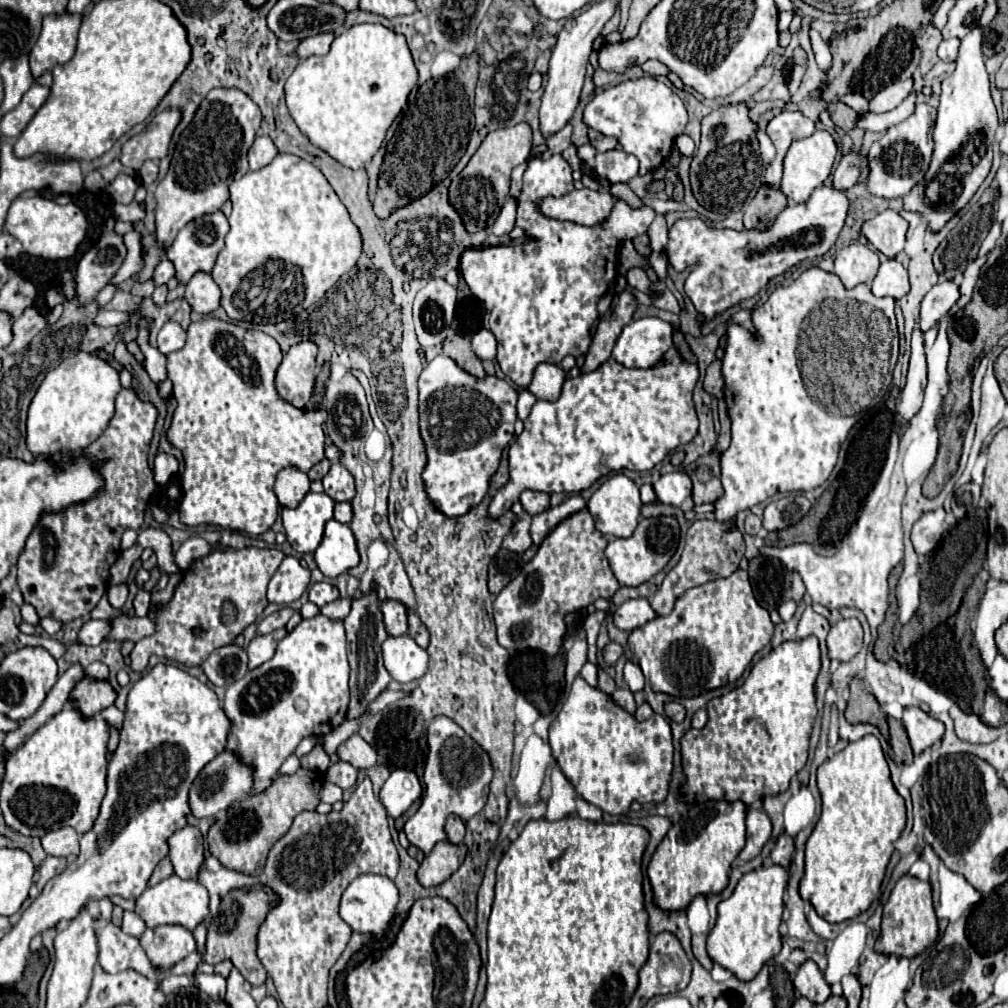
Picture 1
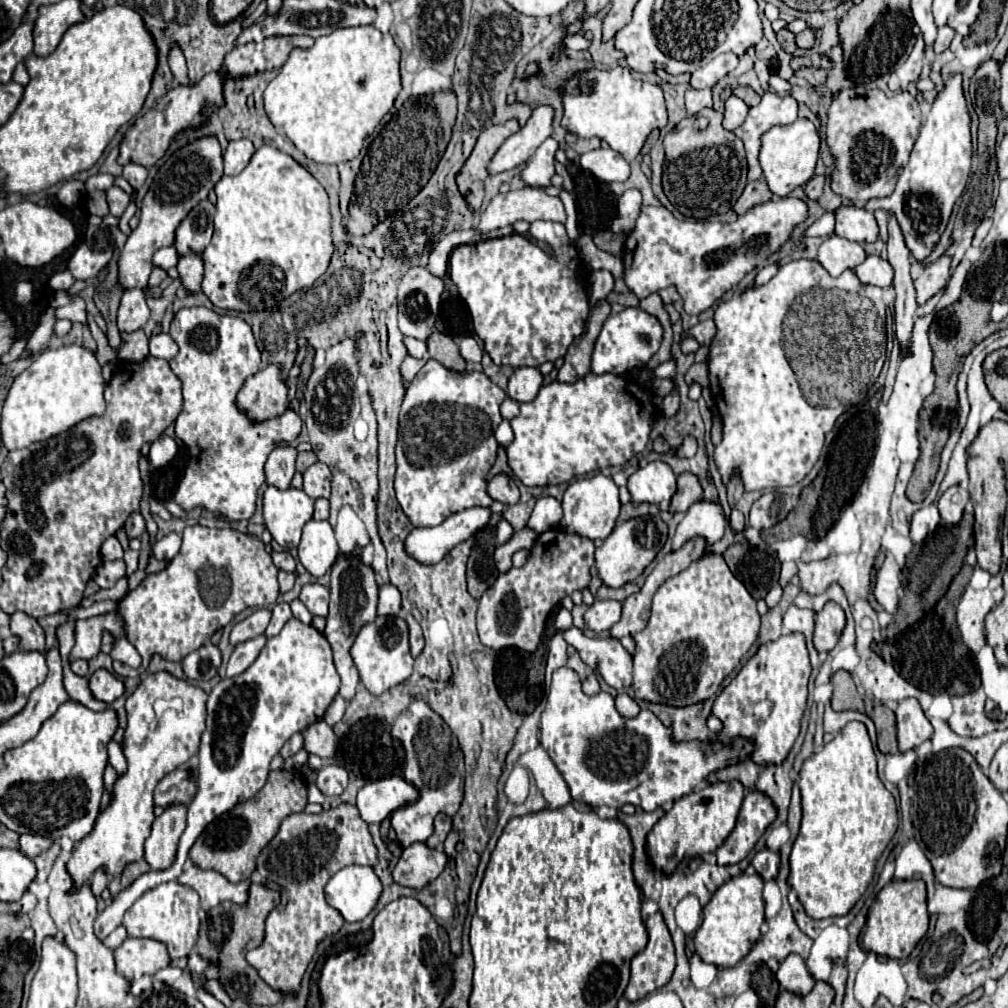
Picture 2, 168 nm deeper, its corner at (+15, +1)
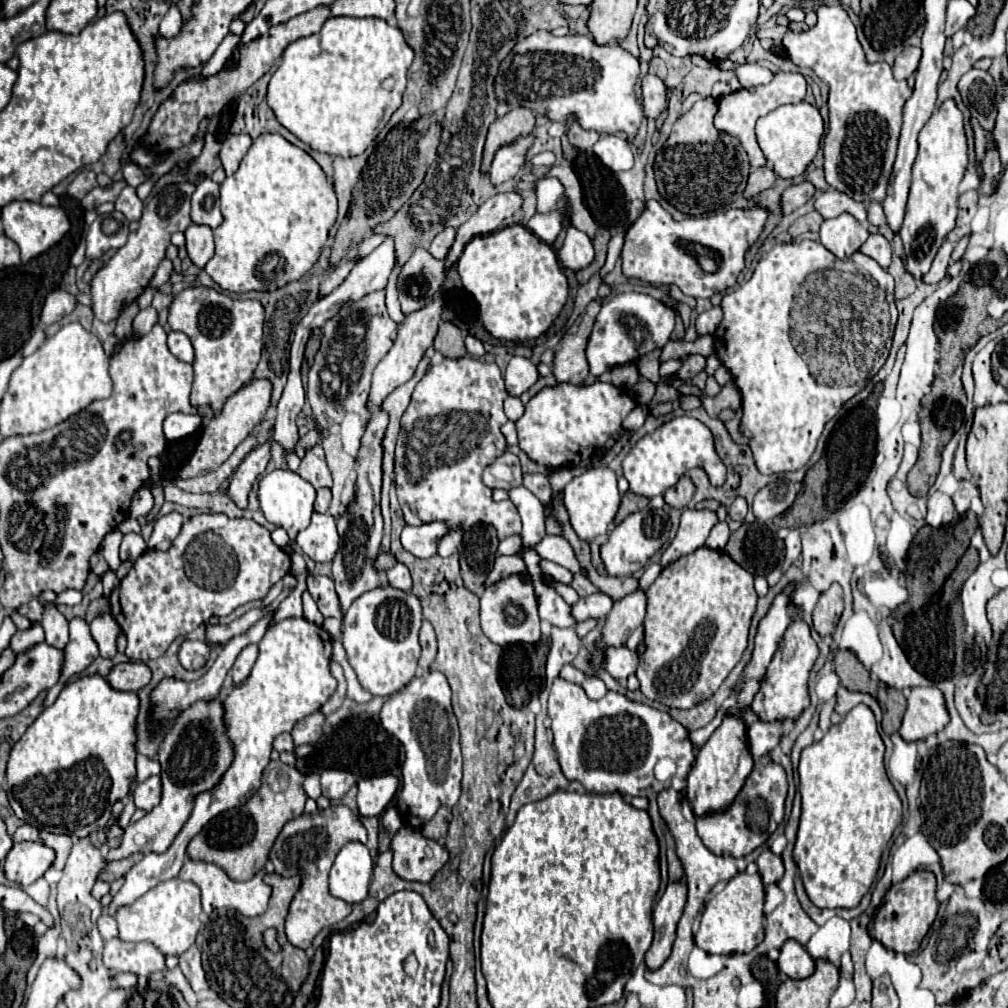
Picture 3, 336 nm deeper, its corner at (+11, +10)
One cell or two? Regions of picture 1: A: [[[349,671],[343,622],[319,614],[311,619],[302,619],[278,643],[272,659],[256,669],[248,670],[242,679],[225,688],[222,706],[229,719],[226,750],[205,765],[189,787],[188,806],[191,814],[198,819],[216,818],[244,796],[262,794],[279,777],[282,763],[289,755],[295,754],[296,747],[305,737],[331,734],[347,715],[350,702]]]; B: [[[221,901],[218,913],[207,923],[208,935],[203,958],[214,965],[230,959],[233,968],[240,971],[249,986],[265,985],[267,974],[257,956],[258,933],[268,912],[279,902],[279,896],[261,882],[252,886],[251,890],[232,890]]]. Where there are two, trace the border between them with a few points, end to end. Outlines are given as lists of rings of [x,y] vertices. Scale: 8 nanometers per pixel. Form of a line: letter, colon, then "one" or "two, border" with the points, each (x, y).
A: two, border (226, 748), (251, 768), (251, 793)
B: one

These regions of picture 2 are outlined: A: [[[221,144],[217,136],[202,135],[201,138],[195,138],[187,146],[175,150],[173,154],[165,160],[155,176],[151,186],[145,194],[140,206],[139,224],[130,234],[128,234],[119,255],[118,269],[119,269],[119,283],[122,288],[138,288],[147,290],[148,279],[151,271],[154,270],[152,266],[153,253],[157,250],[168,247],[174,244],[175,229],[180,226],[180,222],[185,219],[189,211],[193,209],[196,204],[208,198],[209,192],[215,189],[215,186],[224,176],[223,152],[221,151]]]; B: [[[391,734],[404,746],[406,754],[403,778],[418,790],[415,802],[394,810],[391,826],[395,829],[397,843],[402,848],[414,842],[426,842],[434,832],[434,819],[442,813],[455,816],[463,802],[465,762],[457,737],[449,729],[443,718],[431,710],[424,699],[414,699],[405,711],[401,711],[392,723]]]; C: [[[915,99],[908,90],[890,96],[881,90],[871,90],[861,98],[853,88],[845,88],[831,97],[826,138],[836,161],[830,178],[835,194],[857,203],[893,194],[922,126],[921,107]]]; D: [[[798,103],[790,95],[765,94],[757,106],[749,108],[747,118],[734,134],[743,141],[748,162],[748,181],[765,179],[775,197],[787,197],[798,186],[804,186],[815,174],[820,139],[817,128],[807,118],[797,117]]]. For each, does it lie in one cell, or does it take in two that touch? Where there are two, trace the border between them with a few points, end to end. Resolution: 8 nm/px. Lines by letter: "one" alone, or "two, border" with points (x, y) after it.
A: one
B: one
C: one
D: two, border (798, 117), (785, 125), (773, 125), (761, 137), (758, 161), (764, 178)

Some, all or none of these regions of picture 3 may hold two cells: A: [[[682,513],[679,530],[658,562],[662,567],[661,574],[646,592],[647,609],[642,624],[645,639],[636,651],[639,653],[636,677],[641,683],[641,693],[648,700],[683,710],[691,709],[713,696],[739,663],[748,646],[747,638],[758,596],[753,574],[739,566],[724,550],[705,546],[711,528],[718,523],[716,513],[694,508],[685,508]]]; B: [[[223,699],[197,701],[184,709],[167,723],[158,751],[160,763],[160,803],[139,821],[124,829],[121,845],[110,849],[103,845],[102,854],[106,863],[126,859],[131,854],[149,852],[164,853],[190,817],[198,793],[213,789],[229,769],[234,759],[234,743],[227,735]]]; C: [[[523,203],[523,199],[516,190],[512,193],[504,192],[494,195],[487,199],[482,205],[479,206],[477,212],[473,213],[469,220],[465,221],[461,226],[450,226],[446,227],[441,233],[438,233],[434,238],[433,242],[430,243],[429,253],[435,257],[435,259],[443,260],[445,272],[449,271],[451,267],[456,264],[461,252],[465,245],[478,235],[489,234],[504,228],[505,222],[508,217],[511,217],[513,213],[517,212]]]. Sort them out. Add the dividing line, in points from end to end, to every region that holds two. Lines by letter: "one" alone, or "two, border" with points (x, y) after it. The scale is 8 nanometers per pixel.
A: two, border (704, 546), (700, 546), (676, 558), (662, 568)
B: one
C: two, border (456, 227), (454, 238), (444, 256), (444, 260)

